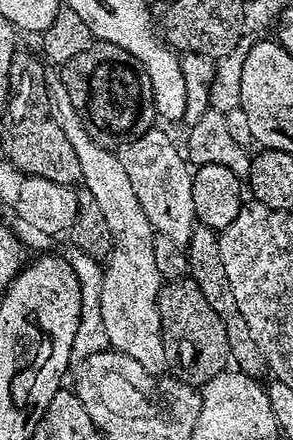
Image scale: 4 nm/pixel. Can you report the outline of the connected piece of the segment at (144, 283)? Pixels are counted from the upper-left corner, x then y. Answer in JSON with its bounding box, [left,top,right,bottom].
[47,78,167,376]

